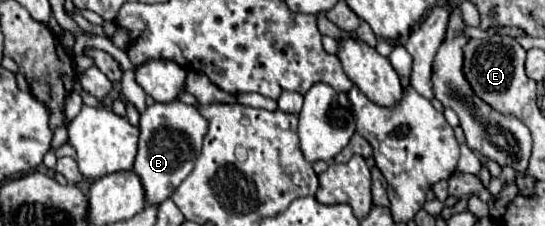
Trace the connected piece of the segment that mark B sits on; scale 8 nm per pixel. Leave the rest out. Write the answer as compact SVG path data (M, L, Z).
M172 102L170 106L166 104L152 104L148 110L140 116L140 136L138 136L138 154L134 162L134 172L142 178L142 186L146 190L146 202L148 206L160 204L166 198L172 196L172 192L178 188L178 184L192 172L196 156L202 150L202 140L208 130L208 122L200 116L200 112L194 106L182 104L182 102Z

